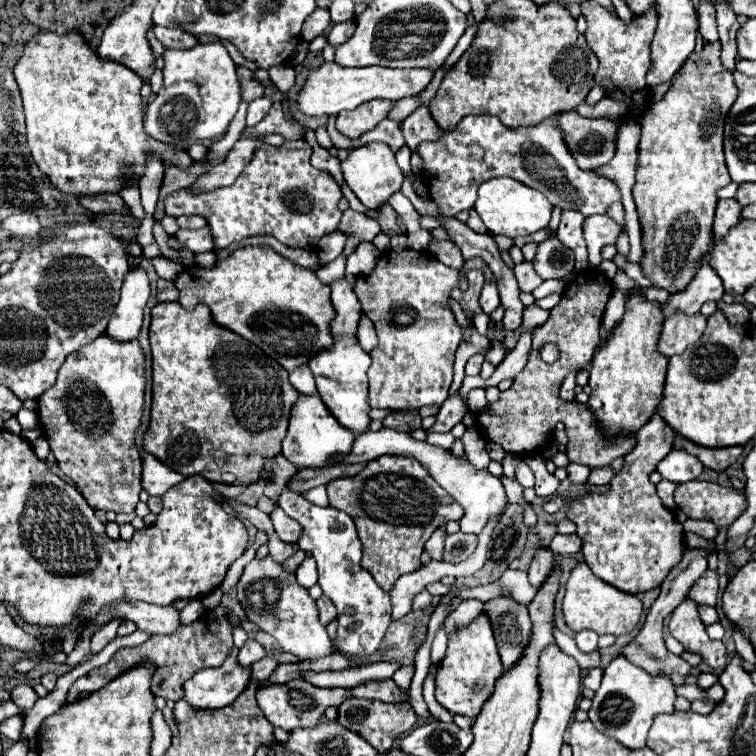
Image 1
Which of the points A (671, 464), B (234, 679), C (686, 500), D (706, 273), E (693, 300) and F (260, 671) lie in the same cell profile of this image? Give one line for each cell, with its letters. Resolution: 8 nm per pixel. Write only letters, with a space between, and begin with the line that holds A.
A
B
C
D E
F

